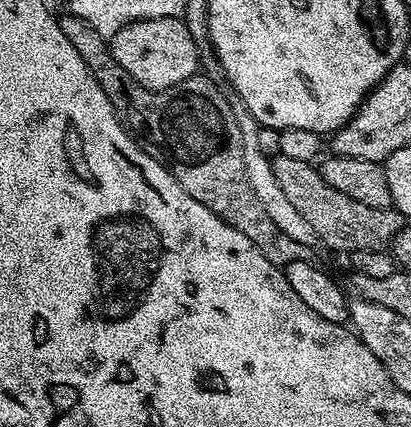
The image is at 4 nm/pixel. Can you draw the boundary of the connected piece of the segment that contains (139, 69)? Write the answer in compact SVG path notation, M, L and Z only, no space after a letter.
M152 17L151 19L141 19L132 21L124 25L115 35L109 36L110 52L112 57L123 69L137 81L142 87L147 87L149 91L169 91L172 87L180 87L186 84L193 75L200 71L200 45L192 37L188 29L185 18L179 17Z

